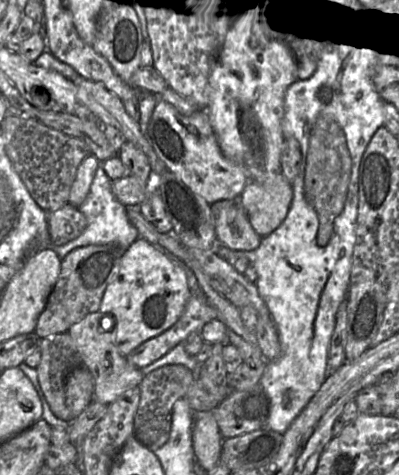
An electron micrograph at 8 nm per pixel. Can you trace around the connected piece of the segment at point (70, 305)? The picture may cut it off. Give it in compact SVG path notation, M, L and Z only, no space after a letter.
M110 243L87 245L69 252L61 262L58 279L49 294L46 306L38 318L34 333L47 338L67 332L87 315L99 311L104 291L116 275L121 259L128 248Z

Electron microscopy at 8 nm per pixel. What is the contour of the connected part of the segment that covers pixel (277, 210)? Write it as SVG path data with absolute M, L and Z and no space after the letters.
M278 172L265 180L250 180L239 198L253 229L265 237L285 219L292 203L293 186Z

